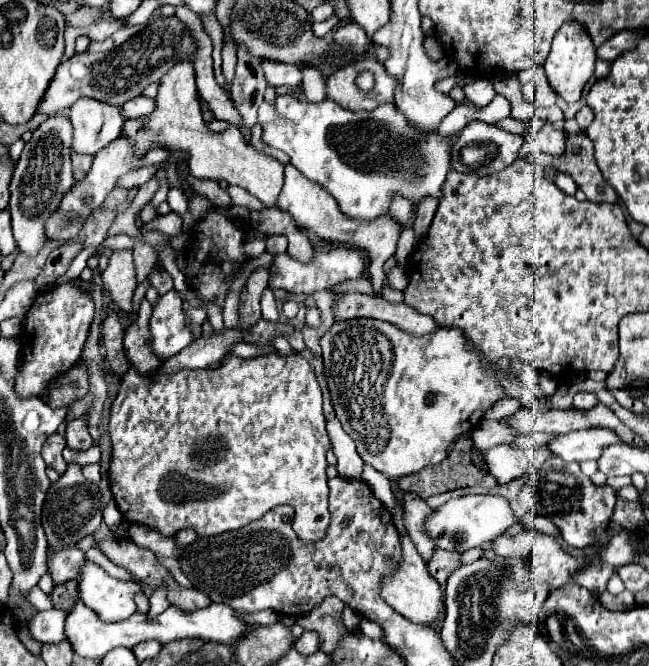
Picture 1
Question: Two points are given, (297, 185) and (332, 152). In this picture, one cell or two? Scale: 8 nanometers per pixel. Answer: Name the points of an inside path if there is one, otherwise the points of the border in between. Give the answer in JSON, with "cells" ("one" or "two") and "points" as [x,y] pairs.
{"cells":"two","points":[[290,163],[306,179],[310,179],[311,182],[318,183],[319,186],[324,187],[336,199],[342,213],[366,221],[377,219],[384,213]]}

